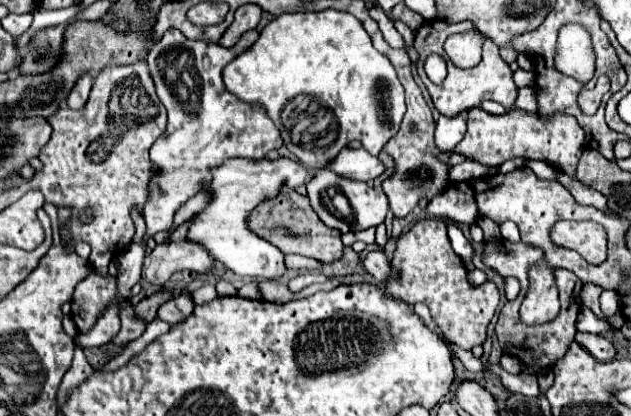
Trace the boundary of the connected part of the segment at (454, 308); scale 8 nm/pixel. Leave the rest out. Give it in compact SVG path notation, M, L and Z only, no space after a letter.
M428 217L428 219L422 219L418 223L412 225L412 229L408 229L406 233L400 235L398 239L398 247L394 251L394 257L392 257L392 267L398 269L400 273L400 279L390 279L386 289L392 297L408 303L408 305L414 305L414 303L426 303L430 307L430 313L432 313L432 319L436 321L436 325L440 327L440 331L444 333L444 337L452 343L456 343L458 347L462 349L472 349L474 345L482 345L484 339L486 339L486 327L490 323L490 319L494 317L494 311L498 307L498 301L500 301L500 293L498 293L498 287L494 283L484 283L484 285L478 285L478 287L472 287L466 279L466 267L462 263L462 259L452 251L452 245L450 245L450 239L446 235L446 223L442 219L436 219L436 217Z

